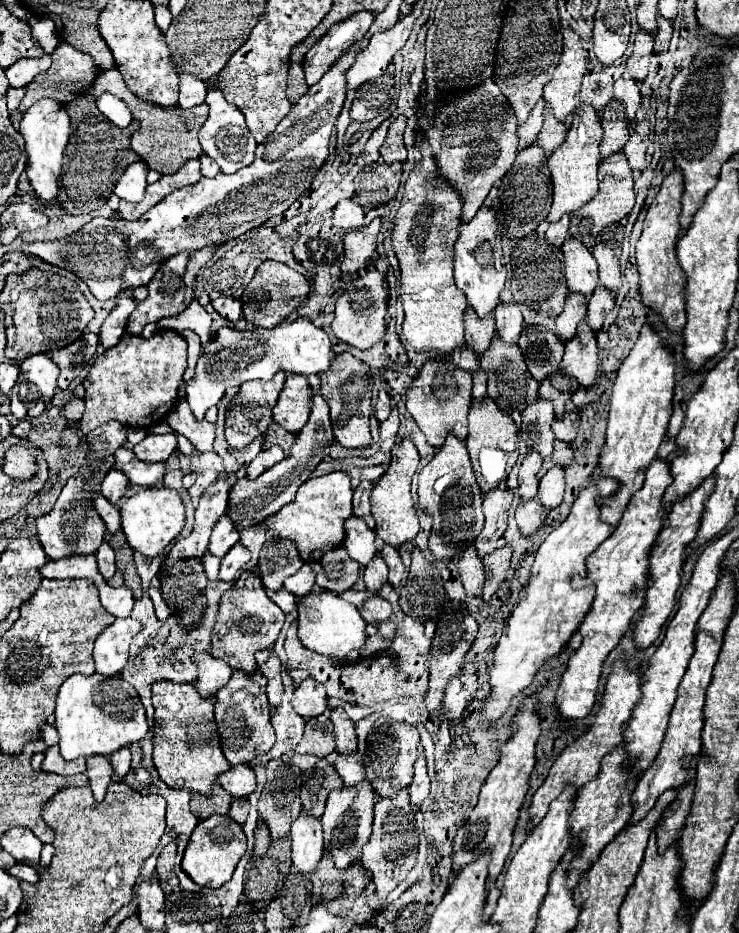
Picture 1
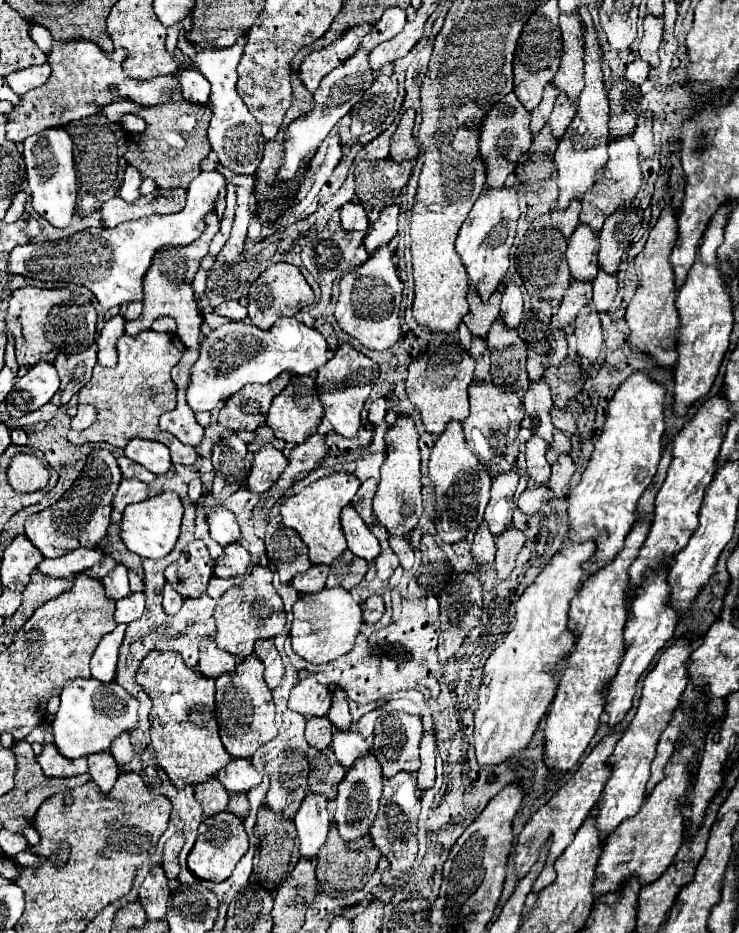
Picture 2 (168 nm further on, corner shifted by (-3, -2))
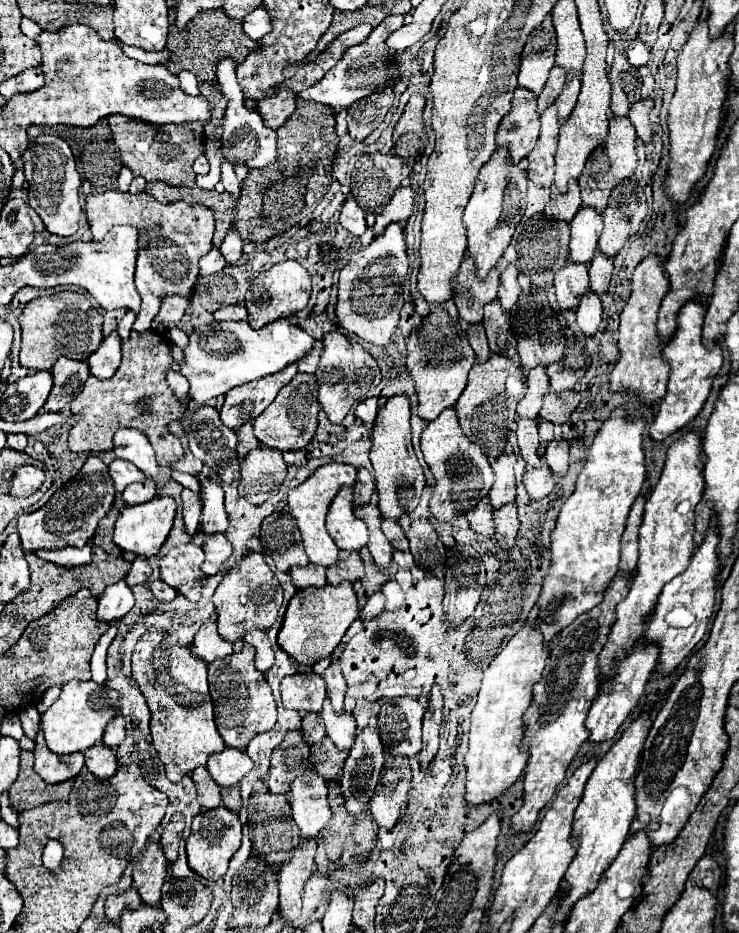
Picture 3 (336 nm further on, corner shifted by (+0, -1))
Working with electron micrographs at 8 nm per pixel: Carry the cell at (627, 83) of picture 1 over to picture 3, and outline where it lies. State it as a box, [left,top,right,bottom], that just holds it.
[628,39,650,67]

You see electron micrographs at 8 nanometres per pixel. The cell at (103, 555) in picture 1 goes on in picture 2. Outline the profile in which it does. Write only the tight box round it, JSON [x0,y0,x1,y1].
[103,564,131,600]

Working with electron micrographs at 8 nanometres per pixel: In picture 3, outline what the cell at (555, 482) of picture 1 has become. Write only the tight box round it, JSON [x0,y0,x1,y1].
[546,435,568,475]

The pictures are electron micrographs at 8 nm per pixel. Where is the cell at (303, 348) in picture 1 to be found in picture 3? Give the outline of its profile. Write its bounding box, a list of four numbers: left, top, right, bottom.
[180,319,314,405]

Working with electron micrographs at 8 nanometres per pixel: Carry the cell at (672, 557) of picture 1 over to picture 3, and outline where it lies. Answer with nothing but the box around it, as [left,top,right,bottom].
[586,643,658,743]

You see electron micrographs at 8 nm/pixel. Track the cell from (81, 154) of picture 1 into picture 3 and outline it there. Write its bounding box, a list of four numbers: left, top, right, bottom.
[42,119,124,197]

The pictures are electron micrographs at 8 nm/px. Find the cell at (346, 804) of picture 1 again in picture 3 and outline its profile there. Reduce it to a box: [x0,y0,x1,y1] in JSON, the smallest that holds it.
[340,727,384,815]

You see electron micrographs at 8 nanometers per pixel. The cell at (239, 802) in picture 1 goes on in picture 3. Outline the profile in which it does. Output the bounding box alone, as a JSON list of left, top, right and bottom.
[222,785,242,813]

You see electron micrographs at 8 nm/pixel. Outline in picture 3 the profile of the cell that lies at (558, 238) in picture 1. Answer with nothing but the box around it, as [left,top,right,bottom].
[546,181,580,223]

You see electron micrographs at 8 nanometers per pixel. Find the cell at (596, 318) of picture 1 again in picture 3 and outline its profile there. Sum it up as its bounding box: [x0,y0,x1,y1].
[590,251,612,295]

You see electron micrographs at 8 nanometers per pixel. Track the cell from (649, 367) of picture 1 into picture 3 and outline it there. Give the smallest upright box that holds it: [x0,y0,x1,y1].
[530,407,646,643]

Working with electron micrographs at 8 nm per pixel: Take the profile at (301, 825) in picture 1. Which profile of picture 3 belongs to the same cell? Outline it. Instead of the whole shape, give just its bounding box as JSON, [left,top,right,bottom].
[290,769,332,837]

